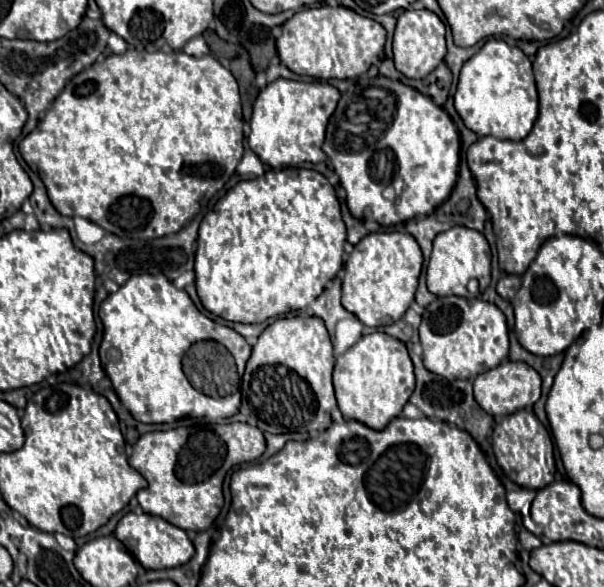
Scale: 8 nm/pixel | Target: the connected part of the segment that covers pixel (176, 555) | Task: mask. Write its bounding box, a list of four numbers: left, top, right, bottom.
[115,513,195,569]

